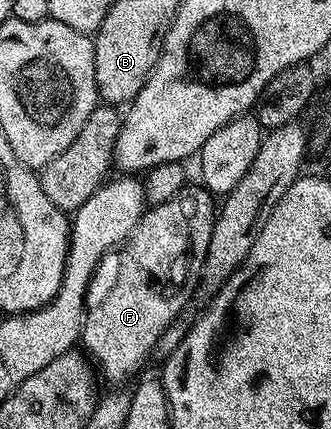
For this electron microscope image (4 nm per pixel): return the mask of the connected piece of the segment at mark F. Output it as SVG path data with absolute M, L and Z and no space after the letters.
M185 185L178 196L170 196L166 204L145 209L140 222L119 251L120 267L116 270L116 283L93 310L91 307L85 313L82 346L84 342L83 349L101 379L104 377L108 382L135 379L144 361L153 357L162 332L166 332L169 324L181 317L184 298L180 294L160 294L164 290L164 281L187 250L192 253L193 271L199 272L203 268L218 213L214 195L203 185L192 185Z

